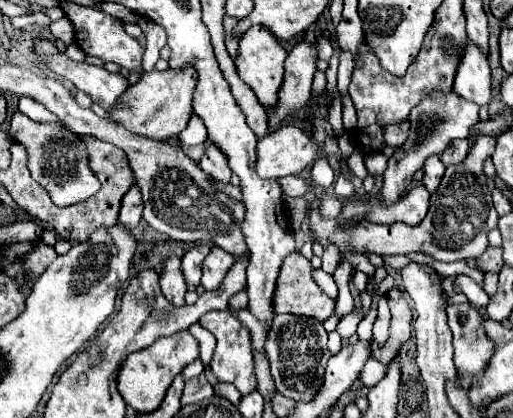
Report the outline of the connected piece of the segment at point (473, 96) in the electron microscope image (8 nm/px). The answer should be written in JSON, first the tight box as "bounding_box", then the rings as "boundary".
{"bounding_box":[453,41,491,107],"boundary":[[[467,41],[467,51],[459,63],[453,91],[479,107],[491,103],[491,69],[487,57]]]}

